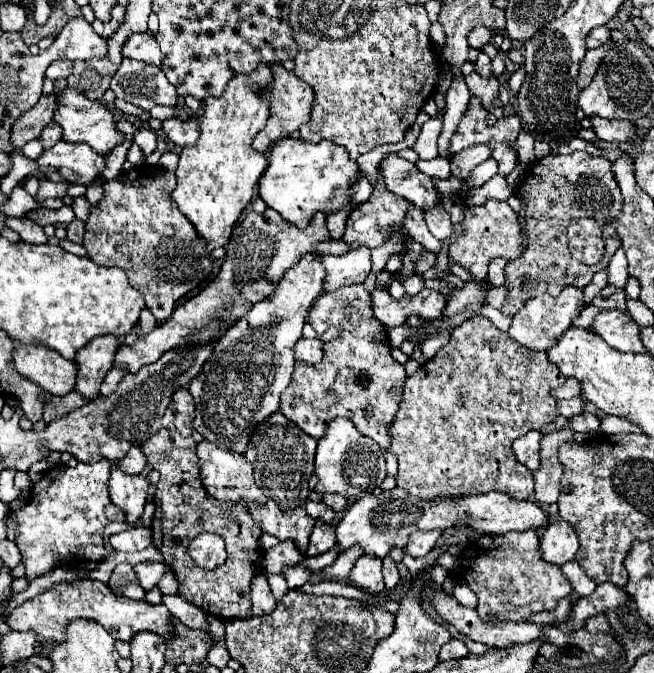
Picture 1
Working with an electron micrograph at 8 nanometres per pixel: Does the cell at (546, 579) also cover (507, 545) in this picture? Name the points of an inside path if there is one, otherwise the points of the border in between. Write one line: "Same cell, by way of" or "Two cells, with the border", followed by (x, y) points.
Same cell, by way of (531, 573)

